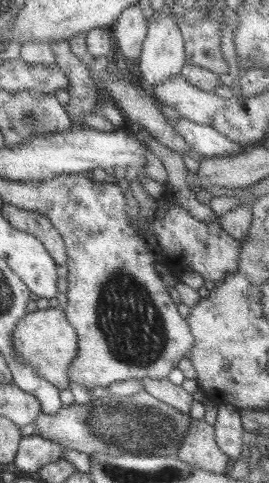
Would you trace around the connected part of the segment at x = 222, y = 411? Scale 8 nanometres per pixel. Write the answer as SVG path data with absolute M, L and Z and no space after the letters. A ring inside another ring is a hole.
M226 403L219 405L216 424L213 425L216 429L218 447L229 456L230 460L238 459L244 450L242 432L245 429L239 409Z

